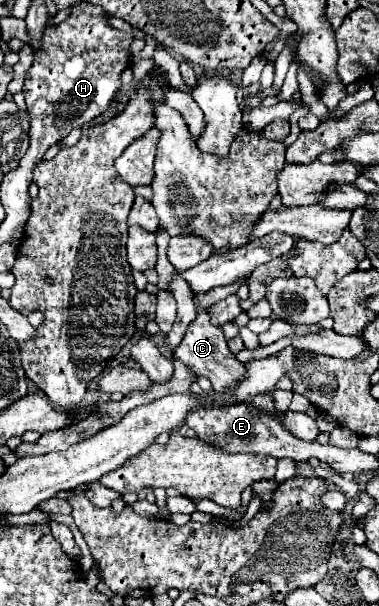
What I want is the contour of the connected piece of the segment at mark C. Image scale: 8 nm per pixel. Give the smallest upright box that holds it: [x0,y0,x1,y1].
[172,307,242,391]

